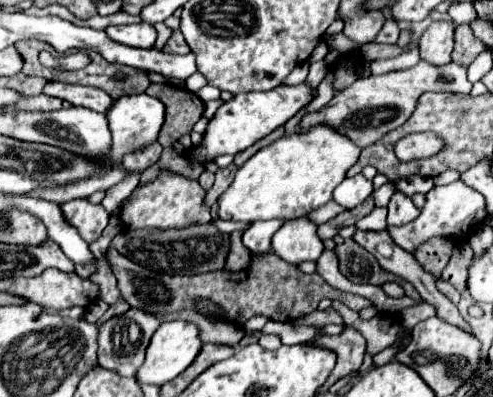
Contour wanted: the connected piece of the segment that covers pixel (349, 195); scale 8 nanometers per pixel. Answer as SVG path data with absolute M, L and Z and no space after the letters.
M355 175L339 183L339 187L333 193L333 201L345 209L353 209L361 205L371 193L373 193L373 183L363 175Z

